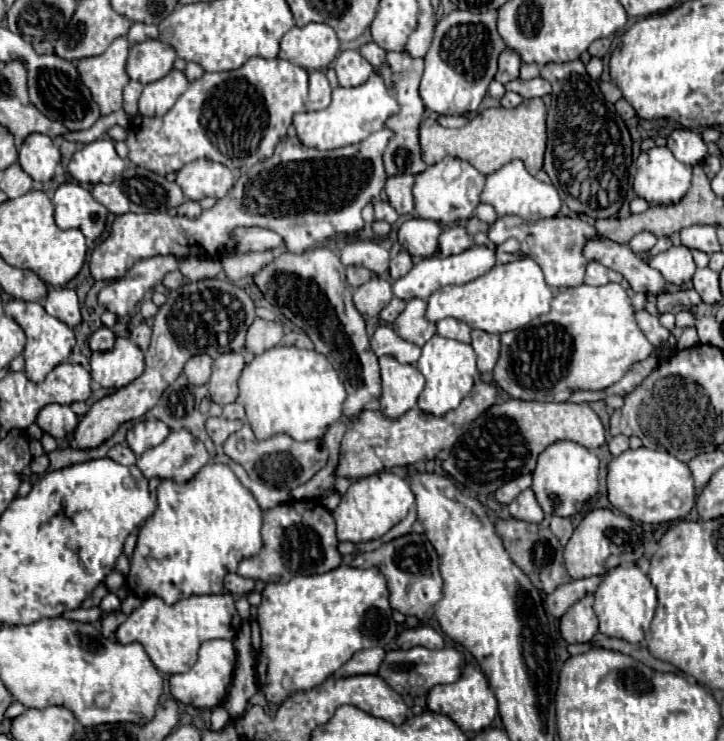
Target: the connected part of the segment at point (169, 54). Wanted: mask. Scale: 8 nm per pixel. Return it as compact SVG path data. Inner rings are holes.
M157 39L135 43L127 59L127 75L143 85L165 77L173 69L175 51Z

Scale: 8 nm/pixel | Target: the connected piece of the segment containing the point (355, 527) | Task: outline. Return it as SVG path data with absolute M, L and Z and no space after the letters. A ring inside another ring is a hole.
M381 471L369 477L355 479L349 485L347 493L341 497L337 509L333 511L333 519L337 523L337 539L351 541L351 543L381 539L391 527L395 527L399 521L405 519L413 503L415 503L415 495L409 483L391 471L387 473Z

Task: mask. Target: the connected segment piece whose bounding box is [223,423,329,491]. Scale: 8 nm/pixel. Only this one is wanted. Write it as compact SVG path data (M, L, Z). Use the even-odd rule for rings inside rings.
M247 423L239 431L229 435L229 439L223 443L223 451L233 461L241 463L253 481L263 483L263 485L273 487L273 489L289 489L289 491L307 483L317 471L321 471L325 467L327 455L329 455L327 447L321 439L299 443L299 441L291 439L289 435L279 433L279 435L273 435L271 439L257 441Z

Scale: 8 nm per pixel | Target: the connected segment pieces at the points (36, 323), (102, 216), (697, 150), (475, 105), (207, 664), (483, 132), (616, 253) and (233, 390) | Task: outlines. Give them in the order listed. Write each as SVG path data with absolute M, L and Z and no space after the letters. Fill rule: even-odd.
M11 299L5 303L5 315L13 317L21 329L25 331L25 337L27 337L27 345L25 345L25 351L23 351L23 357L25 357L25 375L39 383L45 379L45 375L55 367L59 365L63 359L69 357L73 345L75 345L75 335L73 335L73 329L69 325L65 325L63 321L51 317L43 305L39 301L35 303L27 303L27 301L19 301L19 299Z
M59 185L53 195L53 207L59 229L79 229L89 241L95 241L105 229L107 209L97 203L83 185Z
M675 129L667 137L667 147L685 165L697 165L707 153L707 145L703 143L701 135L691 129Z
M451 11L437 27L431 49L425 55L425 71L419 95L425 107L437 115L463 115L479 109L489 83L497 71L497 57L505 49L505 41L497 33L497 11L487 15L469 11Z
M213 639L213 641L205 641L199 649L199 659L197 663L187 671L187 673L179 673L179 675L171 675L171 695L187 705L193 707L207 707L213 709L217 705L221 705L227 697L227 689L233 681L233 669L235 669L235 647L231 641L227 639Z
M525 99L517 109L505 109L505 107L485 109L461 129L441 127L435 119L427 117L419 129L423 161L427 165L433 165L441 161L445 155L453 155L469 161L483 175L491 175L493 171L499 171L505 163L513 159L521 159L527 171L531 175L537 175L537 171L541 171L543 167L543 155L547 145L545 115L547 109L541 99Z
M593 237L585 243L583 253L589 261L595 259L605 267L621 273L629 281L633 291L643 291L651 295L667 293L665 277L657 269L643 263L641 257L637 257L631 251L629 245L613 243L611 239L605 237Z
M235 351L219 355L215 359L213 375L207 383L213 403L227 405L237 399L237 381L243 367L245 367L245 359L241 353L235 353Z

